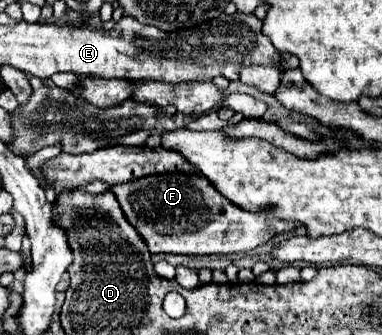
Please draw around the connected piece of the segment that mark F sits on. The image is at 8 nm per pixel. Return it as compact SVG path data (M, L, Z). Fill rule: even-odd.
M159 173L159 175L147 175L141 179L133 179L121 185L113 185L111 191L115 193L123 215L129 219L133 227L137 227L139 237L147 243L149 253L181 253L181 255L211 255L211 253L245 253L251 249L257 249L265 245L269 239L285 233L293 233L303 223L297 219L275 219L267 215L253 215L249 211L241 211L241 207L229 203L221 193L215 191L215 187L199 173Z

